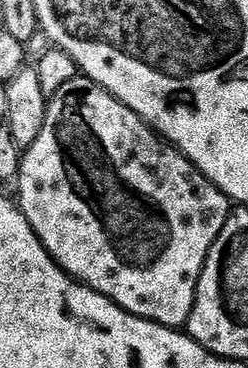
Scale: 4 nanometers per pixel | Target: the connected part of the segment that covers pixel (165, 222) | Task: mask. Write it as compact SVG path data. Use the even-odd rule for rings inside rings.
M81 75L73 77L71 81L64 83L64 87L60 87L56 96L49 98L44 127L36 143L32 143L29 149L21 154L16 184L18 184L16 201L22 214L34 228L34 234L38 236L42 246L50 252L56 264L69 277L82 282L89 289L95 289L96 292L112 299L124 311L143 317L146 321L155 321L158 325L167 325L169 329L177 330L181 330L189 322L198 294L198 280L220 231L224 231L224 223L232 212L232 202L229 197L222 194L220 187L213 185L180 150L159 137L140 115L136 115L136 111L120 103L120 99L116 99L104 86L97 85L89 77Z

